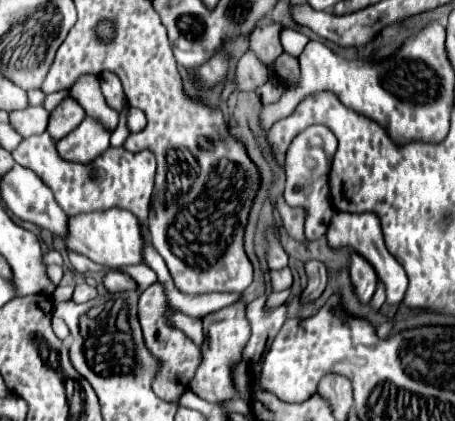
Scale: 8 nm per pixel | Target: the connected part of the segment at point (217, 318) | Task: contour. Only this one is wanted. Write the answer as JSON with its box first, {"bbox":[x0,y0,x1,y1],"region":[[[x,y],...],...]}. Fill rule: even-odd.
{"bbox":[190,299,250,403],"region":[[[238,299],[236,303],[208,313],[202,317],[202,325],[204,325],[204,337],[206,337],[206,345],[202,347],[202,363],[194,375],[194,379],[190,381],[190,391],[198,393],[202,399],[216,403],[216,401],[224,401],[224,399],[232,399],[236,395],[234,385],[232,385],[232,363],[240,361],[240,353],[250,337],[250,323],[246,319],[246,303],[242,299]]]}

